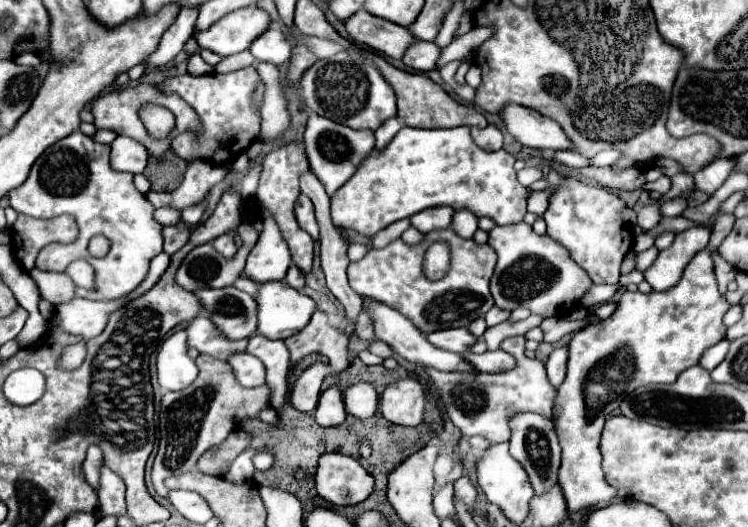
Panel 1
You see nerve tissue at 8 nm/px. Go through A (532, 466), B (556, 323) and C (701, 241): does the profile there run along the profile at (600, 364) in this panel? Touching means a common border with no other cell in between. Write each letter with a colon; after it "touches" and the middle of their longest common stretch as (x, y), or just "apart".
A: touches (560, 448)
B: touches (584, 327)
C: touches (686, 265)

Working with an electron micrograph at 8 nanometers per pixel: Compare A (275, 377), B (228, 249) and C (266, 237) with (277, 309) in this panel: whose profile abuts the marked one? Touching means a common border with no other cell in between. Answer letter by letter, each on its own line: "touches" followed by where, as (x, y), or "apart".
A: touches (268, 337)
B: apart
C: touches (271, 280)

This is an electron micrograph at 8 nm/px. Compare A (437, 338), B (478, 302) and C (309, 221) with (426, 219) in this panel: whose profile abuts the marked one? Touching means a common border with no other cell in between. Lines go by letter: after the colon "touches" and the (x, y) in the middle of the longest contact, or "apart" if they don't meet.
A: apart
B: touches (437, 229)
C: apart

